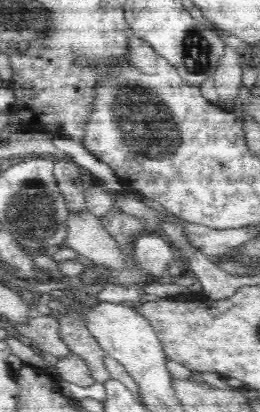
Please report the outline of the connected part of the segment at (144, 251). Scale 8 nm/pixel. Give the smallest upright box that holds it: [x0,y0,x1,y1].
[134,234,174,279]

